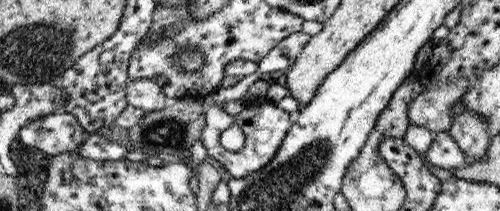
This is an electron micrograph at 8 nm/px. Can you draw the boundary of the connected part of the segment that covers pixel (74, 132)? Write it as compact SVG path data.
M61 111L38 117L28 127L21 127L19 138L24 145L33 146L53 157L75 152L90 138L90 132L81 127L74 115Z

